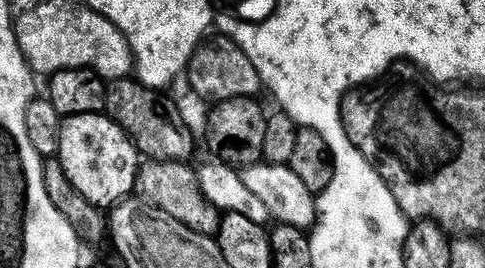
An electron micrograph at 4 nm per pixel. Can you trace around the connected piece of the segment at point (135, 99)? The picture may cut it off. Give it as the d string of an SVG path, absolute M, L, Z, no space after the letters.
M138 79L112 80L107 84L106 111L134 140L148 161L190 161L191 150L195 145L193 137L159 96L162 95L156 89L146 88Z

